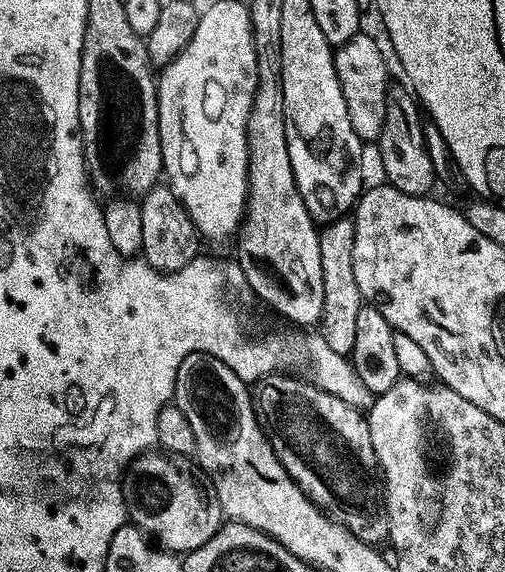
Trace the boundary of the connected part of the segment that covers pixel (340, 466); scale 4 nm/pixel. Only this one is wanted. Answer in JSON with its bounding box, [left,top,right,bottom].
[254,373,388,543]

